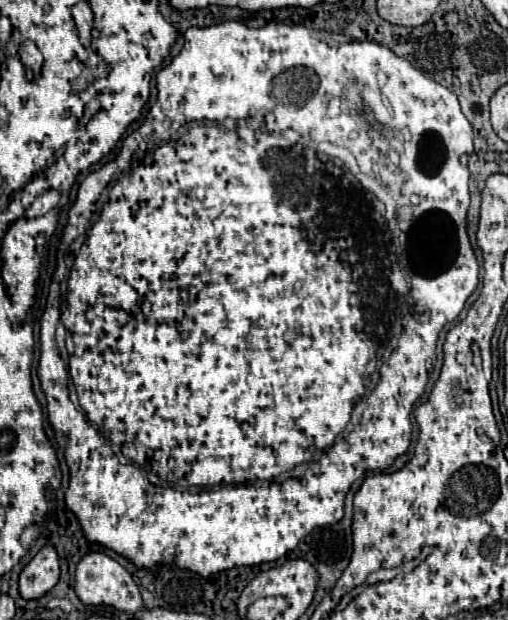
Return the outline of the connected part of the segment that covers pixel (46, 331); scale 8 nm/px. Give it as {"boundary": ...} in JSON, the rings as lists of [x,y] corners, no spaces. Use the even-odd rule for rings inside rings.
{"boundary":[[[224,21],[224,23],[220,23],[220,25],[212,25],[212,27],[204,27],[204,29],[198,29],[198,27],[190,27],[190,29],[188,29],[188,31],[186,31],[186,33],[184,33],[184,43],[186,43],[186,45],[184,45],[184,47],[182,47],[182,51],[180,51],[180,53],[178,53],[178,55],[176,55],[176,57],[174,57],[174,59],[172,59],[172,63],[170,63],[170,65],[168,65],[168,67],[166,67],[166,69],[162,69],[162,71],[160,71],[160,73],[158,73],[158,75],[156,75],[156,81],[158,81],[158,101],[156,101],[156,103],[154,103],[154,107],[152,107],[152,109],[150,109],[150,113],[148,113],[148,117],[146,117],[146,121],[144,121],[144,125],[142,125],[142,127],[140,127],[140,129],[138,129],[138,131],[134,131],[134,133],[132,133],[132,135],[130,135],[130,137],[128,137],[128,139],[126,139],[126,141],[124,141],[124,145],[122,145],[122,153],[120,153],[120,155],[118,155],[118,157],[116,157],[116,161],[112,161],[112,163],[110,163],[110,165],[106,165],[106,167],[104,167],[104,169],[100,169],[100,171],[98,171],[98,173],[96,173],[96,175],[88,175],[88,179],[86,179],[86,181],[84,181],[84,183],[82,183],[82,185],[80,185],[80,189],[78,189],[78,201],[76,201],[76,203],[74,203],[74,207],[72,207],[72,209],[70,209],[70,221],[68,221],[68,227],[66,227],[66,231],[64,231],[64,233],[66,233],[66,235],[68,235],[68,237],[70,237],[70,239],[72,239],[72,243],[74,243],[74,241],[76,241],[76,239],[78,239],[78,237],[82,237],[82,239],[84,239],[84,237],[86,237],[86,231],[88,231],[88,229],[90,229],[90,227],[92,227],[92,229],[90,229],[90,233],[88,233],[88,239],[86,239],[86,243],[84,243],[84,245],[82,245],[82,249],[80,249],[80,253],[78,253],[78,257],[76,257],[76,263],[74,263],[74,267],[72,267],[72,271],[70,271],[70,281],[68,281],[68,303],[66,303],[66,307],[64,307],[64,311],[62,311],[62,323],[64,323],[64,325],[66,325],[66,331],[68,331],[68,335],[66,335],[66,349],[68,349],[68,365],[66,365],[66,363],[64,363],[64,361],[62,361],[62,357],[60,357],[60,353],[58,353],[58,345],[56,345],[56,339],[54,339],[54,331],[56,331],[56,325],[58,325],[58,321],[60,321],[60,303],[62,303],[62,299],[60,299],[60,295],[58,295],[58,297],[56,297],[56,301],[54,301],[54,303],[50,303],[50,305],[48,305],[48,307],[46,307],[46,311],[44,311],[44,315],[42,315],[42,321],[40,321],[40,329],[42,329],[42,331],[40,331],[40,349],[42,349],[42,353],[40,353],[40,365],[38,365],[38,377],[40,377],[40,383],[42,383],[42,391],[44,391],[44,393],[46,393],[46,402],[47,402],[47,412],[48,412],[48,421],[50,421],[50,425],[52,425],[52,431],[54,431],[54,437],[56,437],[56,441],[58,441],[58,445],[60,445],[60,449],[62,449],[62,451],[64,451],[64,457],[66,457],[66,465],[68,465],[68,469],[70,469],[70,485],[68,485],[68,491],[66,491],[66,493],[65,493],[65,502],[66,502],[66,507],[67,507],[67,508],[68,508],[68,509],[70,509],[70,511],[72,511],[72,513],[74,513],[74,515],[76,515],[76,517],[78,517],[78,521],[80,521],[80,525],[82,525],[82,529],[84,529],[84,535],[86,535],[86,539],[88,539],[88,541],[94,541],[94,543],[102,543],[102,545],[106,545],[106,547],[108,547],[108,549],[112,549],[112,551],[116,551],[116,553],[120,553],[120,555],[124,555],[124,557],[128,557],[128,559],[130,559],[130,561],[132,561],[132,563],[134,563],[134,565],[136,565],[136,567],[148,567],[148,569],[152,569],[152,567],[158,567],[158,565],[164,565],[164,563],[166,563],[166,565],[168,565],[168,563],[176,563],[176,565],[178,565],[178,567],[182,567],[182,569],[190,569],[190,571],[194,571],[194,573],[200,573],[200,575],[204,575],[204,577],[210,577],[210,575],[214,575],[214,573],[220,573],[220,571],[224,571],[224,569],[232,569],[232,567],[240,567],[240,565],[256,565],[256,563],[262,563],[262,561],[276,561],[276,559],[280,559],[280,557],[282,557],[282,555],[286,555],[286,553],[288,553],[288,551],[292,551],[292,549],[294,549],[294,547],[296,547],[296,545],[298,545],[298,541],[300,541],[300,539],[304,539],[304,535],[308,535],[308,533],[312,533],[312,529],[318,529],[318,527],[326,527],[326,525],[332,525],[332,523],[338,523],[338,521],[340,521],[340,519],[342,519],[342,509],[344,509],[344,497],[346,497],[346,493],[348,493],[348,489],[350,489],[350,487],[352,487],[352,483],[354,483],[354,481],[356,481],[356,479],[360,479],[360,477],[364,477],[364,473],[368,473],[368,471],[374,471],[374,469],[386,469],[386,467],[388,467],[388,465],[392,465],[392,461],[394,461],[394,457],[398,457],[398,455],[402,455],[402,453],[406,453],[406,451],[408,451],[408,447],[410,447],[410,427],[412,427],[412,425],[410,425],[410,413],[412,413],[412,409],[414,409],[414,405],[416,405],[416,403],[418,403],[418,401],[420,401],[420,397],[422,397],[422,393],[424,393],[424,389],[426,389],[426,383],[428,383],[428,371],[426,371],[426,359],[434,359],[434,349],[436,349],[436,341],[438,341],[438,333],[440,333],[440,329],[442,329],[442,327],[444,327],[444,325],[446,325],[446,323],[448,323],[448,321],[452,321],[452,319],[456,319],[456,317],[458,317],[458,315],[460,315],[460,311],[462,311],[462,309],[464,309],[464,303],[466,303],[466,299],[468,299],[468,297],[470,297],[470,295],[472,295],[472,293],[474,293],[474,289],[476,289],[476,285],[478,285],[478,263],[476,263],[476,257],[474,257],[474,251],[472,251],[472,247],[470,247],[470,241],[468,241],[468,233],[466,233],[466,211],[468,211],[468,203],[470,203],[470,195],[468,195],[468,175],[470,175],[470,173],[468,173],[468,167],[466,167],[466,165],[464,165],[464,163],[462,163],[462,161],[460,161],[460,159],[462,159],[462,155],[468,155],[468,153],[472,153],[472,125],[470,125],[470,123],[468,123],[468,119],[466,119],[466,117],[464,117],[464,113],[462,113],[462,111],[460,111],[460,105],[458,105],[458,99],[456,99],[456,95],[454,95],[454,93],[452,93],[452,91],[450,91],[450,89],[446,89],[446,87],[442,87],[442,85],[438,85],[438,83],[436,83],[436,81],[432,81],[432,79],[428,79],[428,77],[426,77],[426,75],[422,75],[422,73],[420,73],[420,71],[416,71],[416,69],[414,69],[414,67],[412,67],[412,65],[410,65],[410,63],[408,63],[408,61],[406,61],[406,59],[402,59],[402,57],[398,57],[398,55],[394,55],[394,53],[392,53],[392,51],[390,51],[390,49],[388,49],[388,47],[384,47],[384,45],[378,45],[378,43],[368,43],[368,41],[352,41],[352,39],[348,39],[348,37],[346,37],[346,35],[342,35],[342,33],[340,33],[340,35],[338,35],[338,33],[328,33],[328,31],[318,31],[318,29],[312,29],[312,27],[304,27],[304,25],[294,25],[294,27],[288,27],[288,25],[282,25],[282,23],[270,23],[270,25],[266,25],[266,27],[262,27],[262,29],[252,29],[252,27],[246,27],[246,25],[242,25],[242,23],[238,23],[238,21]],[[360,63],[370,63],[370,101],[368,101],[368,95],[366,95],[366,101],[364,101],[364,103],[366,103],[366,105],[368,105],[368,107],[370,107],[370,109],[372,109],[372,111],[374,111],[374,117],[378,117],[378,123],[384,123],[384,125],[386,125],[386,127],[392,127],[392,131],[402,131],[402,129],[404,129],[404,127],[408,127],[408,129],[410,129],[410,131],[412,131],[412,139],[416,139],[416,137],[422,137],[422,135],[428,135],[428,169],[418,169],[418,167],[414,167],[414,165],[416,165],[416,163],[414,163],[414,161],[404,161],[404,167],[402,167],[402,163],[400,163],[400,167],[396,167],[396,169],[394,169],[394,171],[392,171],[392,173],[390,173],[390,175],[370,175],[370,177],[374,177],[374,179],[378,179],[378,181],[380,181],[380,183],[382,183],[382,185],[384,185],[384,187],[386,187],[386,189],[388,189],[388,191],[390,191],[390,193],[392,193],[392,197],[394,197],[394,199],[396,199],[396,205],[398,205],[398,207],[404,207],[404,205],[406,205],[406,207],[410,207],[410,209],[412,209],[412,219],[410,219],[410,221],[398,221],[398,225],[400,225],[400,229],[402,229],[402,233],[400,233],[400,235],[404,235],[404,237],[406,237],[406,247],[408,247],[408,265],[410,265],[410,271],[408,271],[408,275],[406,275],[406,281],[408,281],[408,287],[410,287],[410,299],[412,299],[412,303],[414,303],[414,305],[412,305],[412,313],[410,313],[410,315],[404,315],[404,317],[402,317],[402,321],[400,321],[400,315],[402,315],[402,313],[404,313],[404,307],[406,307],[406,295],[408,295],[408,287],[404,287],[404,285],[406,285],[406,281],[404,281],[404,275],[402,275],[402,281],[400,281],[400,269],[398,269],[398,263],[396,263],[396,257],[394,257],[394,253],[390,253],[390,251],[392,251],[392,245],[390,245],[390,241],[392,241],[392,233],[390,233],[390,225],[388,225],[388,219],[386,219],[386,209],[384,209],[384,205],[382,205],[382,203],[380,203],[380,201],[378,201],[378,199],[376,199],[376,197],[374,197],[374,195],[372,195],[372,193],[368,193],[368,195],[366,195],[366,191],[364,191],[364,189],[362,189],[362,185],[360,185],[360,183],[358,183],[358,181],[356,181],[356,179],[354,179],[354,177],[352,177],[352,175],[334,175],[334,173],[348,173],[348,171],[346,171],[346,170],[347,170],[347,165],[356,165],[356,164],[357,164],[357,163],[358,163],[358,160],[357,160],[357,158],[356,158],[356,155],[354,155],[354,153],[352,153],[352,151],[350,151],[350,149],[346,149],[346,147],[342,147],[342,145],[340,145],[340,143],[332,143],[332,125],[334,125],[334,123],[332,123],[332,119],[330,119],[330,117],[328,117],[328,115],[326,115],[326,109],[328,109],[328,103],[330,103],[330,101],[332,101],[332,97],[334,97],[334,95],[332,95],[332,93],[334,93],[334,91],[340,91],[340,87],[344,87],[344,85],[346,85],[346,83],[348,83],[348,75],[352,75],[352,77],[358,77],[358,75],[360,75],[360,73],[362,73],[362,75],[366,75],[366,69],[364,69],[364,65],[360,65]],[[292,67],[294,67],[294,71],[296,71],[296,75],[282,75],[282,73],[284,73],[284,71],[288,71],[288,69],[292,69]],[[305,138],[306,138],[306,139],[307,139],[307,138],[308,138],[308,139],[312,139],[312,141],[318,141],[318,143],[312,143],[312,147],[304,147],[304,145],[300,145],[300,143],[304,143],[304,139],[305,139]],[[114,177],[120,177],[120,181],[118,181],[118,183],[116,183],[116,185],[114,185],[114,187],[112,187],[112,191],[110,191],[110,199],[108,199],[108,205],[106,205],[106,207],[104,207],[104,211],[102,211],[102,215],[100,215],[100,219],[98,219],[98,221],[96,221],[96,223],[94,223],[94,225],[92,225],[92,215],[94,215],[94,205],[96,205],[96,201],[98,201],[98,199],[100,199],[100,193],[102,193],[102,191],[104,191],[104,187],[106,187],[106,185],[108,185],[108,183],[110,183],[110,181],[112,181],[112,179],[114,179]],[[424,311],[426,311],[426,313],[428,313],[428,319],[426,319],[426,321],[420,321],[420,315],[422,315],[422,313],[424,313]],[[394,337],[398,337],[398,347],[396,347],[396,349],[394,349],[394,351],[392,351],[392,355],[390,355],[390,359],[388,359],[388,361],[386,361],[386,363],[384,363],[384,365],[382,365],[382,367],[380,367],[380,381],[378,381],[378,385],[376,385],[376,387],[374,387],[374,391],[372,391],[372,393],[370,393],[370,395],[368,395],[368,399],[366,399],[366,409],[364,409],[364,413],[362,413],[362,421],[360,421],[360,425],[356,425],[356,427],[354,427],[354,431],[352,431],[352,433],[346,433],[346,435],[342,435],[342,437],[340,437],[340,439],[336,439],[336,437],[338,437],[338,435],[340,435],[340,433],[342,433],[342,431],[344,431],[344,427],[346,427],[346,425],[348,425],[348,421],[350,421],[350,413],[352,413],[352,407],[354,407],[354,403],[356,403],[356,401],[360,401],[360,399],[362,399],[362,395],[366,395],[366,383],[368,383],[368,375],[366,375],[366,365],[368,365],[368,361],[370,361],[370,359],[374,359],[374,355],[376,355],[376,351],[378,351],[378,349],[380,349],[380,345],[390,345],[390,343],[394,343],[394,341],[396,341],[396,339],[394,339]],[[68,367],[70,367],[70,377],[72,377],[72,381],[74,381],[74,385],[76,385],[76,391],[78,391],[78,399],[80,399],[80,405],[82,405],[82,409],[84,409],[84,411],[86,411],[86,415],[88,415],[88,419],[90,419],[90,421],[92,421],[92,423],[94,423],[94,425],[98,425],[98,431],[100,431],[100,433],[102,433],[102,435],[104,435],[104,437],[106,437],[106,439],[110,439],[110,441],[112,441],[112,443],[116,443],[116,445],[120,445],[120,449],[122,449],[122,453],[124,453],[124,457],[128,457],[128,459],[130,459],[130,461],[134,461],[134,463],[136,463],[136,465],[134,465],[134,463],[124,463],[124,465],[122,465],[122,463],[120,463],[120,459],[118,459],[118,455],[116,455],[116,453],[114,453],[114,451],[112,451],[112,447],[110,447],[110,445],[108,445],[108,441],[106,441],[106,439],[102,439],[102,437],[100,437],[100,433],[98,433],[98,431],[96,431],[96,429],[92,429],[92,425],[90,425],[90,423],[88,423],[88,419],[84,419],[84,413],[82,413],[82,411],[78,411],[78,409],[76,409],[76,405],[74,405],[74,403],[72,403],[72,401],[70,401],[70,389],[68,389]],[[314,451],[324,451],[324,453],[320,453],[320,455],[318,455],[318,457],[316,457],[316,459],[314,459],[314,461],[312,461],[312,463],[310,463],[310,465],[308,465],[308,469],[306,469],[306,475],[304,475],[304,477],[302,477],[302,479],[296,479],[296,477],[290,477],[290,479],[286,479],[286,481],[284,481],[284,483],[276,483],[276,481],[272,481],[272,483],[250,483],[250,485],[244,485],[244,483],[248,483],[248,481],[256,481],[256,479],[262,479],[262,481],[268,481],[268,479],[274,479],[274,477],[278,477],[278,475],[282,475],[282,473],[286,473],[286,471],[290,471],[290,469],[292,469],[292,467],[296,467],[296,465],[298,465],[298,463],[302,463],[302,461],[310,461],[310,457],[312,457],[312,453],[314,453]],[[142,471],[144,471],[144,473],[146,473],[146,475],[148,475],[148,477],[150,477],[150,479],[176,479],[176,481],[175,481],[175,483],[177,483],[177,484],[178,484],[178,485],[179,485],[179,486],[181,486],[181,487],[184,487],[184,488],[188,488],[188,487],[190,487],[190,486],[192,486],[192,485],[193,485],[193,486],[198,486],[198,487],[212,487],[212,485],[220,485],[220,483],[240,483],[240,485],[220,485],[220,487],[216,487],[216,489],[210,489],[210,491],[200,491],[200,493],[188,493],[188,491],[176,491],[176,489],[172,489],[172,487],[158,487],[158,485],[152,485],[152,483],[150,483],[150,481],[148,481],[148,477],[146,477],[146,475],[144,475],[144,473],[142,473]]]}

